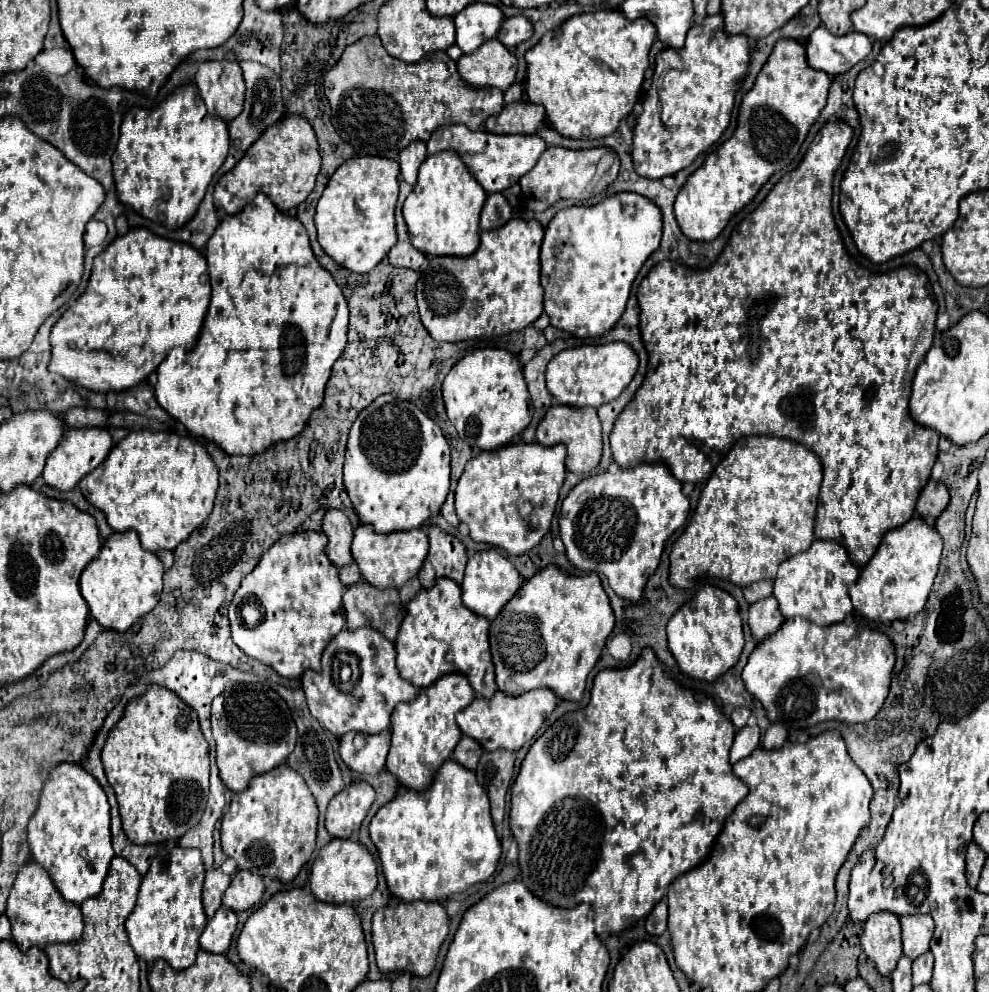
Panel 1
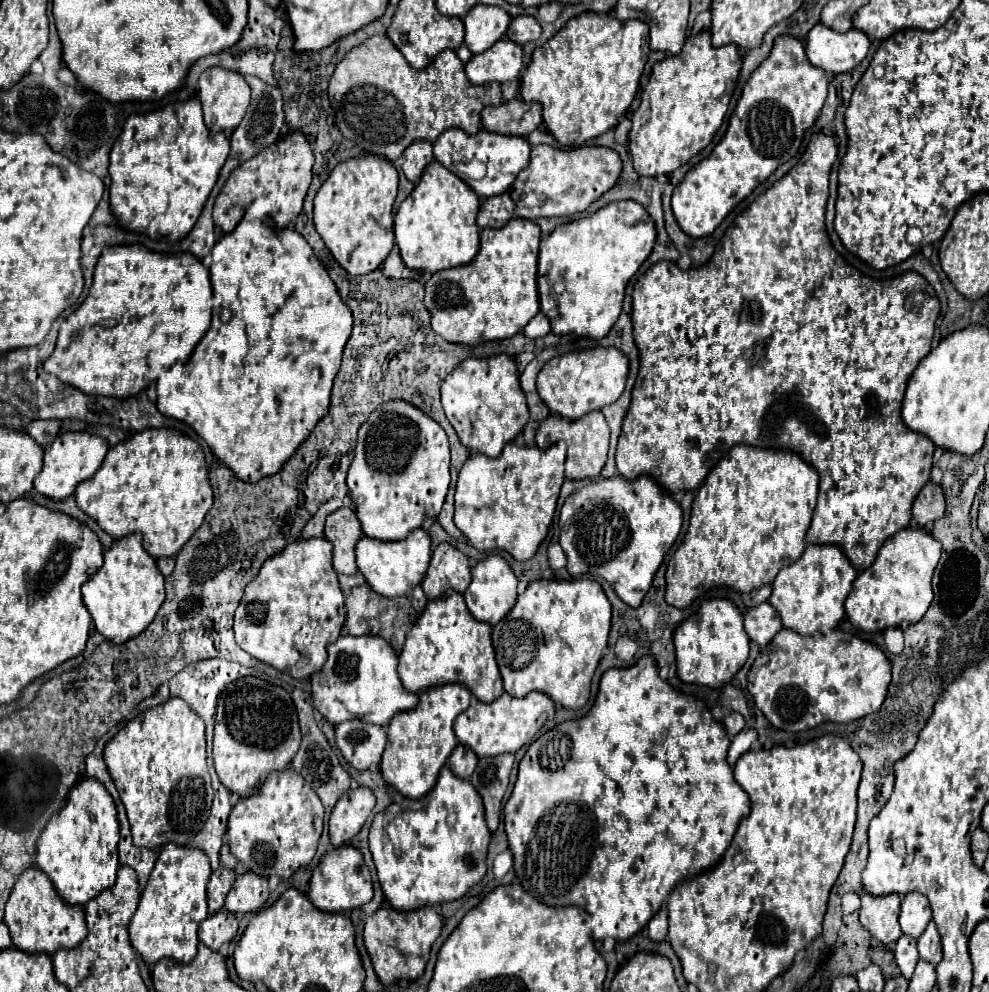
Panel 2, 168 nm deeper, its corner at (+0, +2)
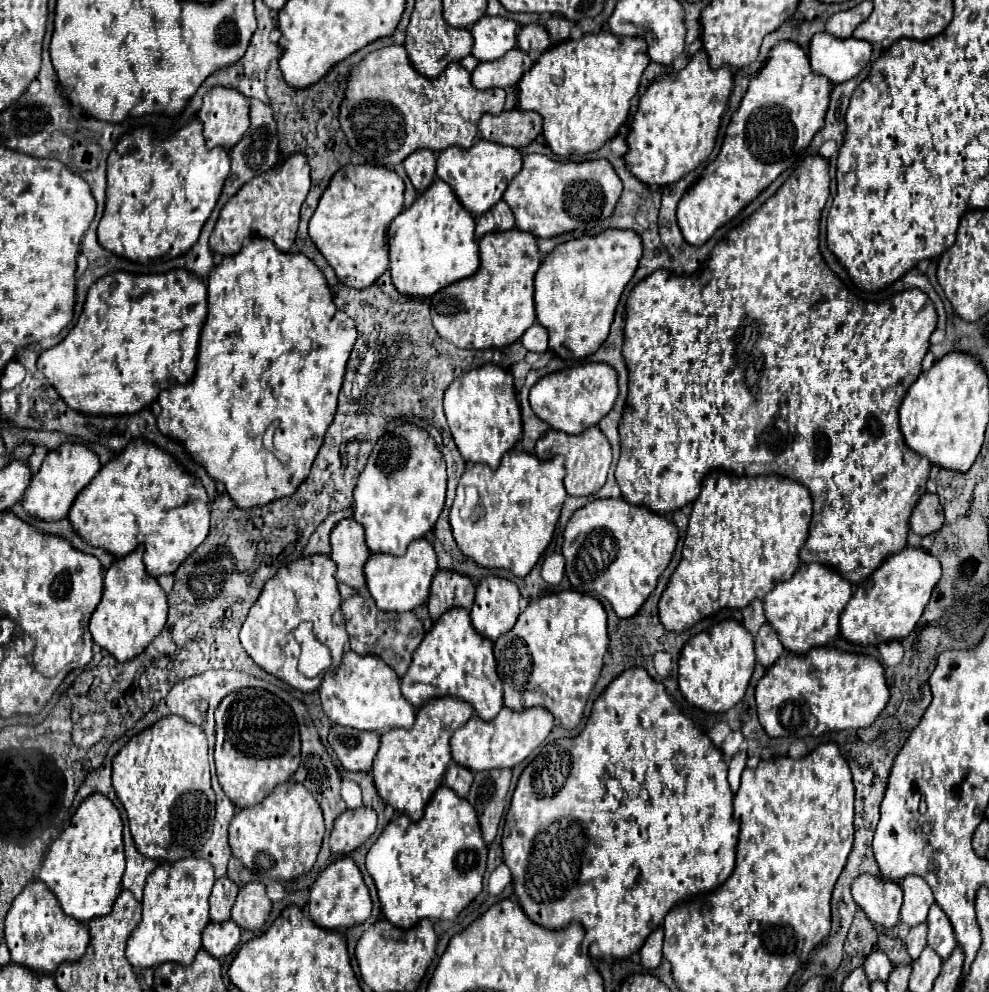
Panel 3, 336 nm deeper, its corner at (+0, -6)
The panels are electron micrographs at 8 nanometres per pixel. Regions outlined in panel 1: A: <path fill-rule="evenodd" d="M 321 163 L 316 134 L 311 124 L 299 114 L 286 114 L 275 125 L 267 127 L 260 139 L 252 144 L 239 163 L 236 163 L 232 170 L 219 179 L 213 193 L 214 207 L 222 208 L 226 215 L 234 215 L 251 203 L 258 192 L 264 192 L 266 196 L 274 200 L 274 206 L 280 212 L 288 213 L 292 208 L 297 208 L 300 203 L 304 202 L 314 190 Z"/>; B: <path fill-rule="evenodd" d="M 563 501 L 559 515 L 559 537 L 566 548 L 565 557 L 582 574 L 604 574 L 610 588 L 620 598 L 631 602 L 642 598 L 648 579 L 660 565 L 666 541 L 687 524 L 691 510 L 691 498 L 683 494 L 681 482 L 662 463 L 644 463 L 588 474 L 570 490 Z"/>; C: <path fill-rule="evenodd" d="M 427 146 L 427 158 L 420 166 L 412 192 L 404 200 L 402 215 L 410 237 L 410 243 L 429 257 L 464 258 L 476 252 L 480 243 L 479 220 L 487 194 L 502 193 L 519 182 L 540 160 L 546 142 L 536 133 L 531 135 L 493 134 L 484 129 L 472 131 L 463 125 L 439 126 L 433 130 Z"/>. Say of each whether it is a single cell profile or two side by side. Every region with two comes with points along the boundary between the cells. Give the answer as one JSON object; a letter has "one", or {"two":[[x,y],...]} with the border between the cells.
{"A":"one","B":"one","C":{"two":[[428,155],[443,150],[452,151],[463,162],[486,195]]}}

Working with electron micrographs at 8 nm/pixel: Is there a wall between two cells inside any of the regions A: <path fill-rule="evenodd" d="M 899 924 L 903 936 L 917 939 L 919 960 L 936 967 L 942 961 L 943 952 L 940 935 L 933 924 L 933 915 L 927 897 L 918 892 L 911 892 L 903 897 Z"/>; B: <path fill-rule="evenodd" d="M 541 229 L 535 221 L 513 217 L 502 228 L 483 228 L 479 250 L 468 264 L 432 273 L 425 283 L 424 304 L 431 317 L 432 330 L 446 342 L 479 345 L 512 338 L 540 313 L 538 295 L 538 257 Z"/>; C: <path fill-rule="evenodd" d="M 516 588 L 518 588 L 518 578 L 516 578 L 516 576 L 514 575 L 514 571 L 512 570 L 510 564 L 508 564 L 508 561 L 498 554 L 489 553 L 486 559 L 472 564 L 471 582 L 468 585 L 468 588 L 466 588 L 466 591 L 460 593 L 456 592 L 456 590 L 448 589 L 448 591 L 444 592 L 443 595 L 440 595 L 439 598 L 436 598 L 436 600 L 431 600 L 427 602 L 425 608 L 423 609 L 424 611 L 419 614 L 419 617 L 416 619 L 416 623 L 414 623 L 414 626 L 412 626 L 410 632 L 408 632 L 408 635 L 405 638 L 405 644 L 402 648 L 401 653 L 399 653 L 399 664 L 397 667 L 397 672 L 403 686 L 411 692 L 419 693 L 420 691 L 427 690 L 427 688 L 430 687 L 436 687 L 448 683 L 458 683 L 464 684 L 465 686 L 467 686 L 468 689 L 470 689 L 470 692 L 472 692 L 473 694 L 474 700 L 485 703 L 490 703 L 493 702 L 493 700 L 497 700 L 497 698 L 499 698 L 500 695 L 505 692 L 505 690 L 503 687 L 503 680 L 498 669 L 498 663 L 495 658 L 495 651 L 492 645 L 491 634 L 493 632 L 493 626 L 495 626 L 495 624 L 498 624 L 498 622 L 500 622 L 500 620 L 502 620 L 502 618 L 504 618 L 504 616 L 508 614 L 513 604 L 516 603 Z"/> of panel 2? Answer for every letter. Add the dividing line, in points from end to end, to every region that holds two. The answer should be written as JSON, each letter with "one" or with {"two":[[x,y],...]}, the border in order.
{"A":{"two":[[932,921],[927,924],[919,939]]},"B":"one","C":{"two":[[463,593],[462,596],[467,609],[477,619],[485,621],[492,626]]}}

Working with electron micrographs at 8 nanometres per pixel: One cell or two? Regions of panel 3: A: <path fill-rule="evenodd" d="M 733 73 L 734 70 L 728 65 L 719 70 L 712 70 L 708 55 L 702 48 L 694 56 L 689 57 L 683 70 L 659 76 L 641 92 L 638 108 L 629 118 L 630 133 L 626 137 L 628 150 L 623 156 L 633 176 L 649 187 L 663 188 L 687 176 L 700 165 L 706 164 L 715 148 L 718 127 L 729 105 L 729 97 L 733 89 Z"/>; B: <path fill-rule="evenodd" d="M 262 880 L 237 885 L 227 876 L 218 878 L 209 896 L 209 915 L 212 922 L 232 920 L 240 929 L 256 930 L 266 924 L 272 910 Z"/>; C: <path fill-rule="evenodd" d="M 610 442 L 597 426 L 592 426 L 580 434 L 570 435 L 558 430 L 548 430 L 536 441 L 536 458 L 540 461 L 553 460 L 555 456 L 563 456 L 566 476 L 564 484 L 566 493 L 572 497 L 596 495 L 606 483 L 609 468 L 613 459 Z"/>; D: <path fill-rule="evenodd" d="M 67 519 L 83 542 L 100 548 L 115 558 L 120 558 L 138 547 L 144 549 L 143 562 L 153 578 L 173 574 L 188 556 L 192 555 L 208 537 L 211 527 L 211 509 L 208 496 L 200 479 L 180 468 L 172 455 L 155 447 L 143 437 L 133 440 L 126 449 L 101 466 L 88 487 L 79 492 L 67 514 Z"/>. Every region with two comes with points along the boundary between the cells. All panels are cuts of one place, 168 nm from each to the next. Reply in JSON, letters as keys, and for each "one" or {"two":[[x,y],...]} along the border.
{"A":"one","B":{"two":[[240,886],[230,908],[231,918]]},"C":"one","D":"one"}

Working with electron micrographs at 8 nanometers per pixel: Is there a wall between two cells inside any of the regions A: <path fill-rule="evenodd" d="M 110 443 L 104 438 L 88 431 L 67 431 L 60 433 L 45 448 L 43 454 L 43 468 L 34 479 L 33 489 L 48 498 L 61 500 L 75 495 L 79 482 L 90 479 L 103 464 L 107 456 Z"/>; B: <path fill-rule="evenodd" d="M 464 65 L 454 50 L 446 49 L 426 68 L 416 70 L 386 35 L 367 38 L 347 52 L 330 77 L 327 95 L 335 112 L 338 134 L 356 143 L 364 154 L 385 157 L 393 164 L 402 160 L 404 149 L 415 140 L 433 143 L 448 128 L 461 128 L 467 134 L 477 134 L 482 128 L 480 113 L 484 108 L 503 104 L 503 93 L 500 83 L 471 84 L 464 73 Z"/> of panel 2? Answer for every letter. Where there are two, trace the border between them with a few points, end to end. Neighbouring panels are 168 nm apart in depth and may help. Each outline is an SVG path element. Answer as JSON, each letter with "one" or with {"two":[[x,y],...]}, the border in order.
{"A":"one","B":"one"}

